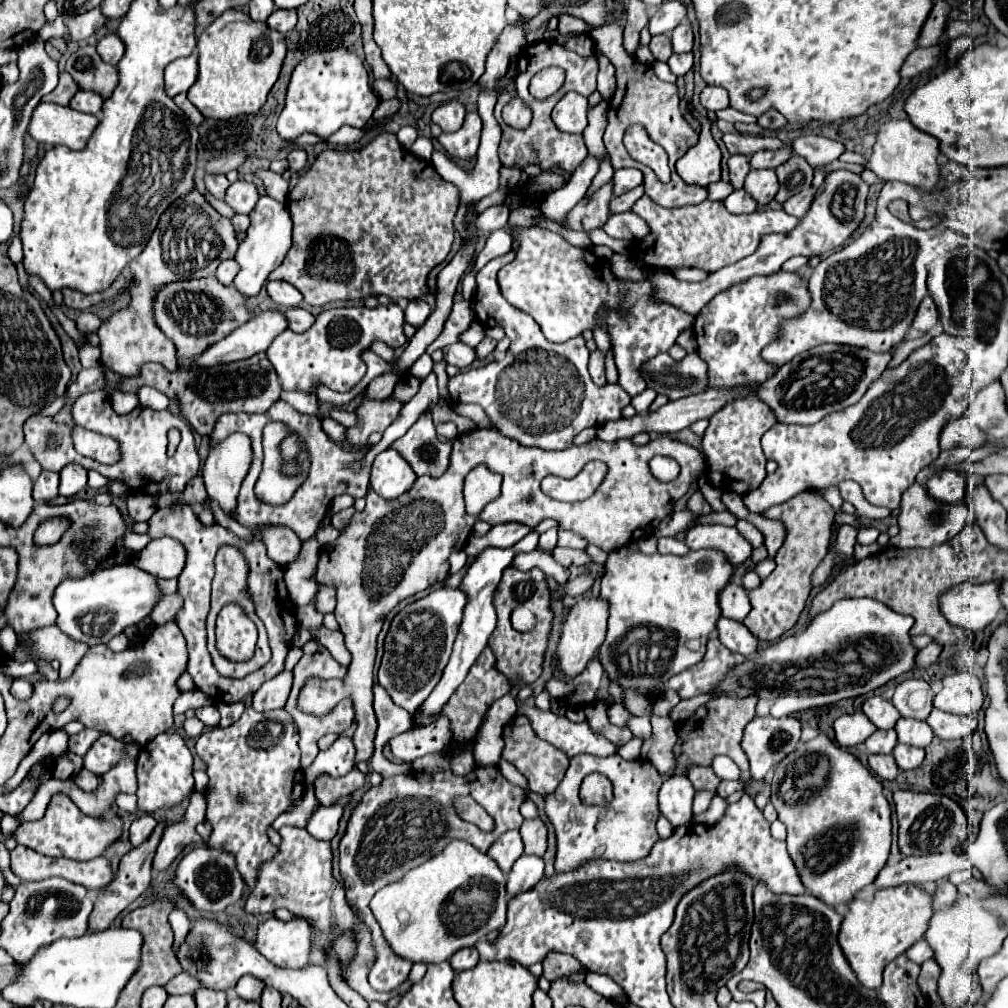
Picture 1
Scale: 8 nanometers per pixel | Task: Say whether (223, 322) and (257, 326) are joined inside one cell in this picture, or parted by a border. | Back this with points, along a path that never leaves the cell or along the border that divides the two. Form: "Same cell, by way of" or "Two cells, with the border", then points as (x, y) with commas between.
Two cells, with the border (198, 356), (209, 346), (224, 340), (234, 329), (248, 322), (253, 315)

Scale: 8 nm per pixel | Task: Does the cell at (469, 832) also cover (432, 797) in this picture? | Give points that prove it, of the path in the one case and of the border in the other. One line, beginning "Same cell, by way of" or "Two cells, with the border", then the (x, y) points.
Same cell, by way of (449, 816)

